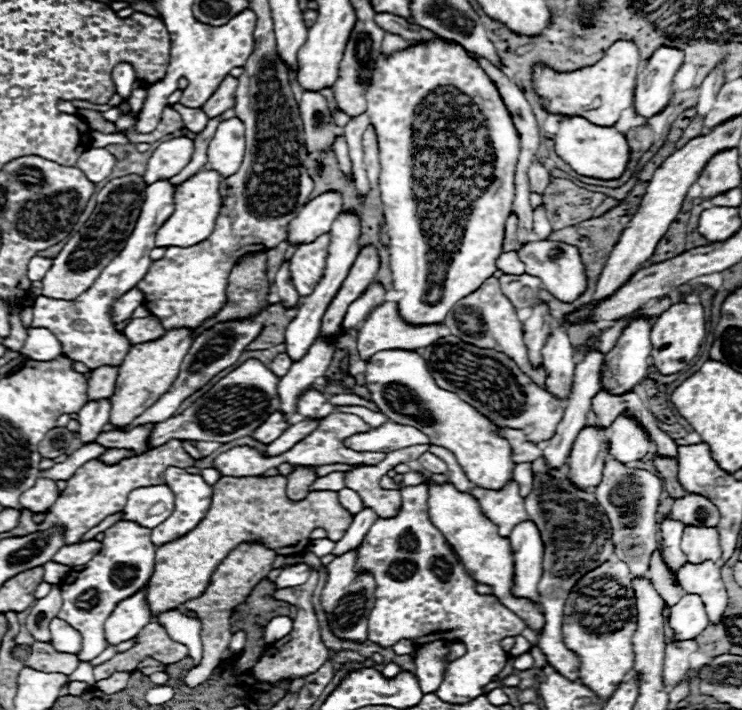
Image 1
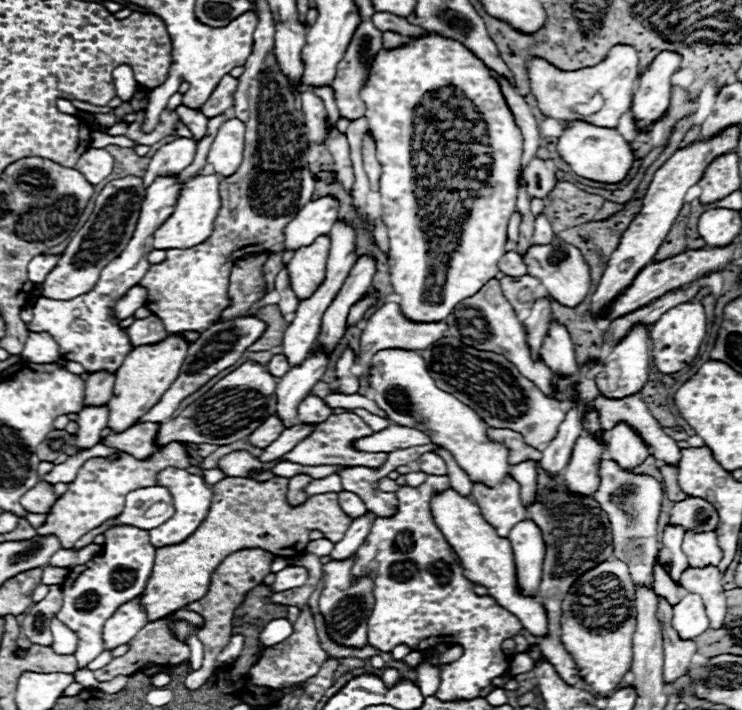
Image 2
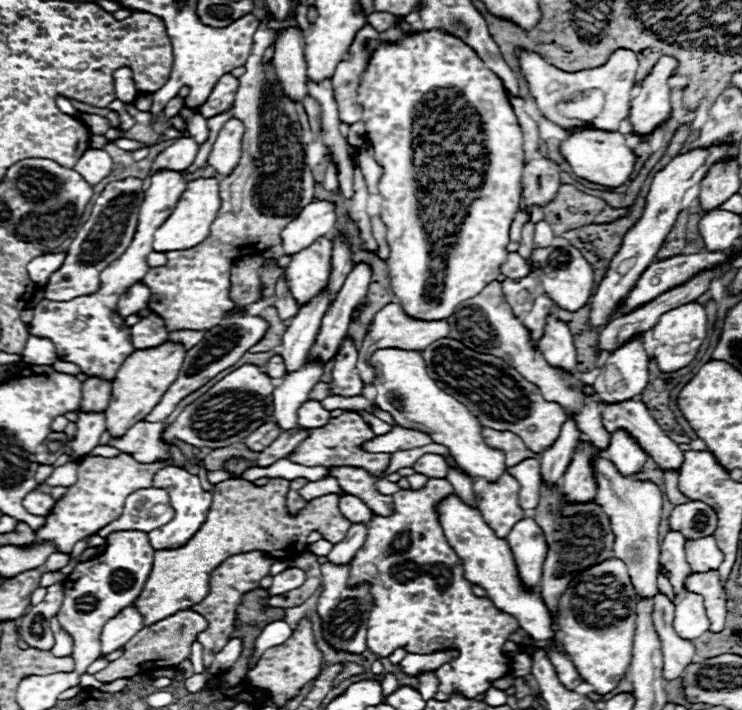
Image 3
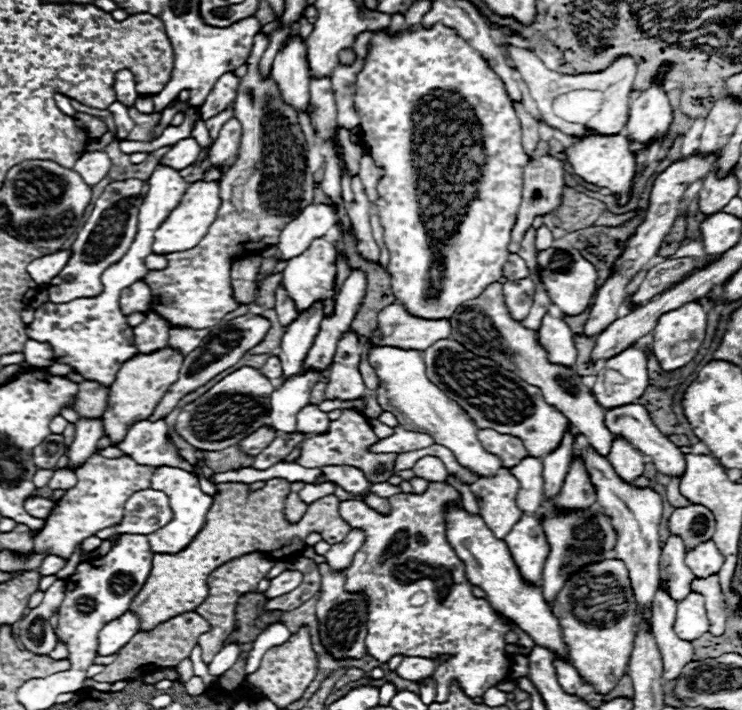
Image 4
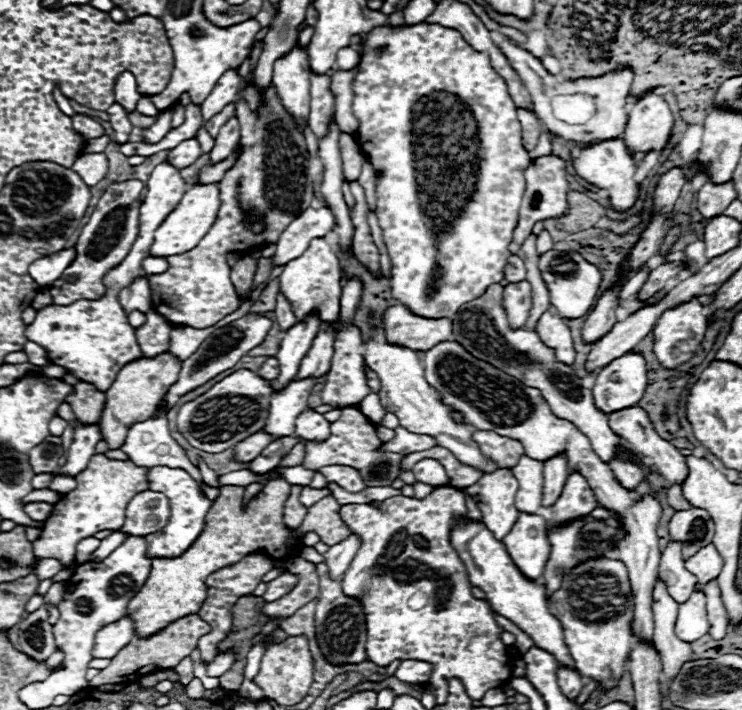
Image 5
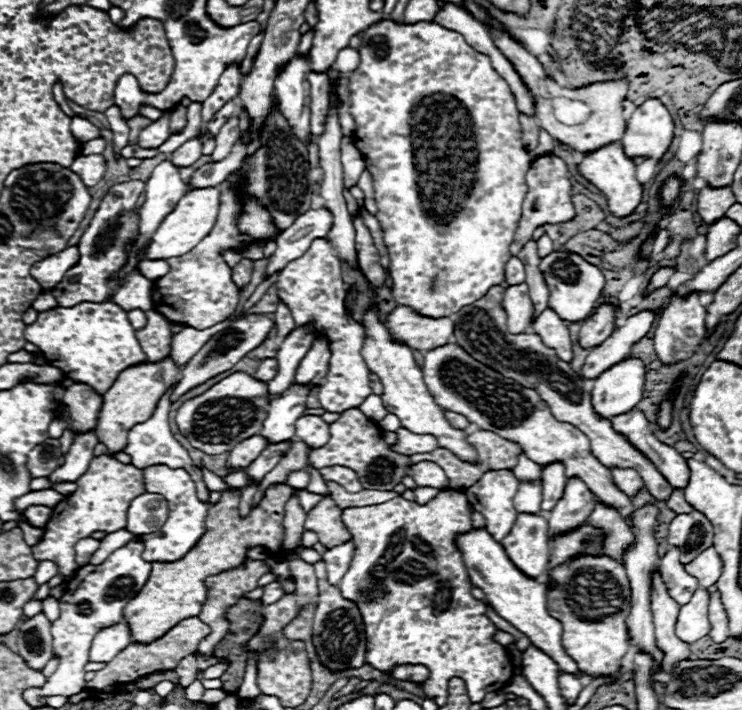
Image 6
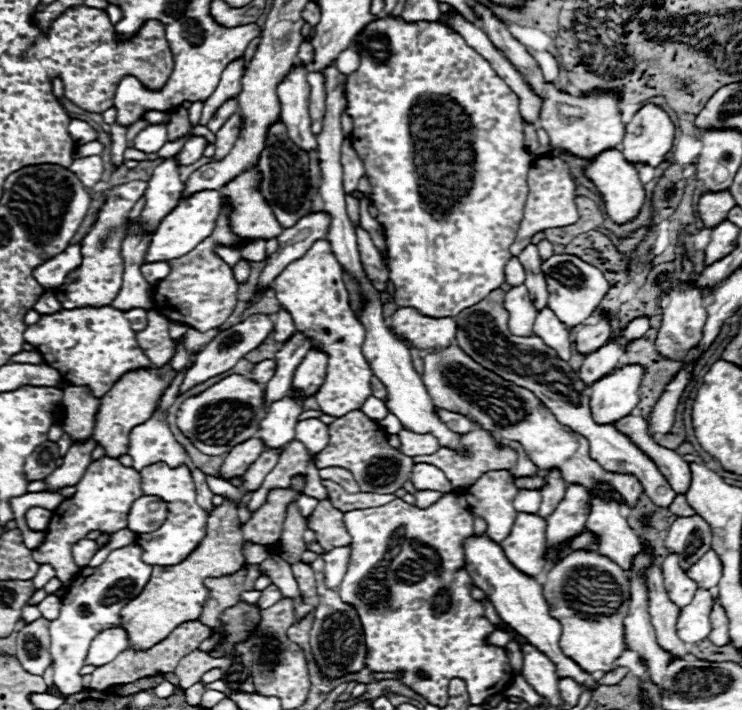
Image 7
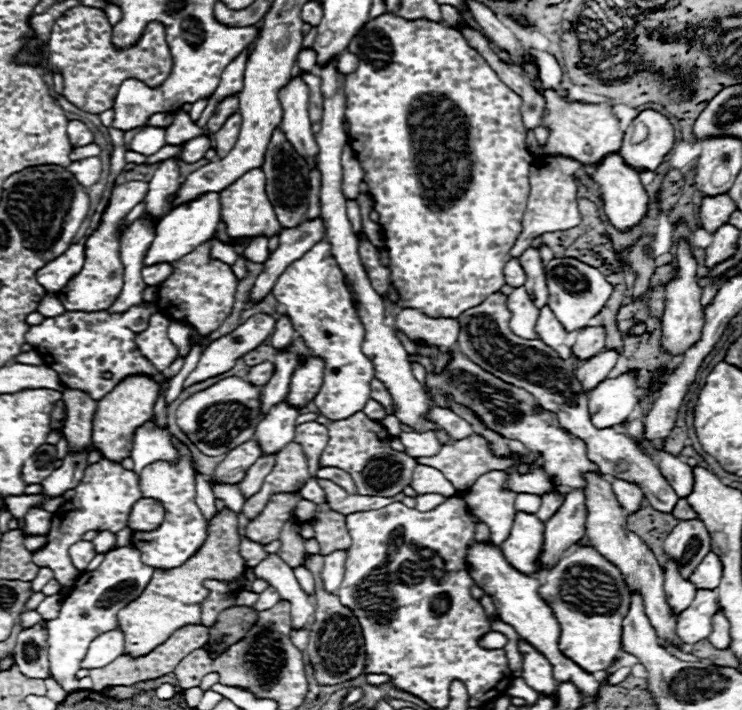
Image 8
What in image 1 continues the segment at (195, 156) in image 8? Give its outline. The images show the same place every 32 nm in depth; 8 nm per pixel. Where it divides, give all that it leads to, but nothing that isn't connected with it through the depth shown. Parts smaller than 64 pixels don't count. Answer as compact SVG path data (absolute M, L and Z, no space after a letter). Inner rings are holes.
M186 136L164 140L152 152L152 156L146 164L146 172L143 175L146 184L152 184L156 180L164 180L164 178L180 172L190 162L192 152L194 152L194 142Z

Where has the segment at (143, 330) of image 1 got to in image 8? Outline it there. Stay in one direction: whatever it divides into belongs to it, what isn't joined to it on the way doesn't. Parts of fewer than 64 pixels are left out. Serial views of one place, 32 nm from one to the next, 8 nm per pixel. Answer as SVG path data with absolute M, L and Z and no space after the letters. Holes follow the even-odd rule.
M152 314L148 328L144 332L136 334L136 344L140 346L140 352L156 366L156 370L164 370L168 368L174 358L178 356L176 346L170 342L168 338L168 326L172 320L168 320L168 316Z

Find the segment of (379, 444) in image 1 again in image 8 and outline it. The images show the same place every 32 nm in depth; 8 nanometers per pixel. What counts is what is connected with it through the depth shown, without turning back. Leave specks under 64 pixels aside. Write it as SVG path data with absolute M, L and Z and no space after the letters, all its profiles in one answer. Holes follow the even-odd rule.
M402 432L400 440L404 444L404 452L412 458L418 456L434 456L436 452L440 452L442 444L438 442L434 432Z

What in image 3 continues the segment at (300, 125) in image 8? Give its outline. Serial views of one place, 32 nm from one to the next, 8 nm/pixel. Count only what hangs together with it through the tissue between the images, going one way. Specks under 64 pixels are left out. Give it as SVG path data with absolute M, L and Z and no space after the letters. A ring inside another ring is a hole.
M284 26L278 30L274 64L286 94L292 100L302 100L308 94L308 84L304 60L304 32L298 26Z

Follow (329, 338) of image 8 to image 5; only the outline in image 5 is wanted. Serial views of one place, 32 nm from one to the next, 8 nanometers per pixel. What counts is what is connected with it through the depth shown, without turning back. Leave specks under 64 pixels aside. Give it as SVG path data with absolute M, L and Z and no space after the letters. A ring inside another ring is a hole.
M312 240L310 248L298 256L296 260L290 260L284 266L284 272L280 274L280 290L284 296L290 300L292 310L296 314L296 320L304 320L306 314L312 310L320 312L322 322L332 322L338 318L340 310L340 294L342 294L342 284L340 284L340 264L338 264L338 252L324 240ZM348 326L338 332L332 366L322 390L322 402L332 406L340 404L338 408L344 408L344 406L354 406L362 402L364 396L370 394L370 388L366 386L366 376L362 370L362 364L364 364L362 346L364 344L358 328Z

